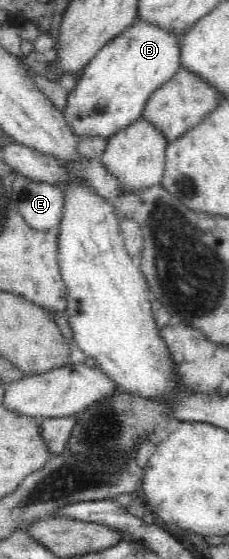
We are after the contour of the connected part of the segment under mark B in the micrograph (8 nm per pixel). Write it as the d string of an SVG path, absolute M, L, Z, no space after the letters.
M135 21L125 31L102 47L82 69L76 80L69 83L63 115L76 138L109 139L118 131L141 118L145 101L153 91L169 81L179 69L179 39L181 35L167 32L147 22Z

